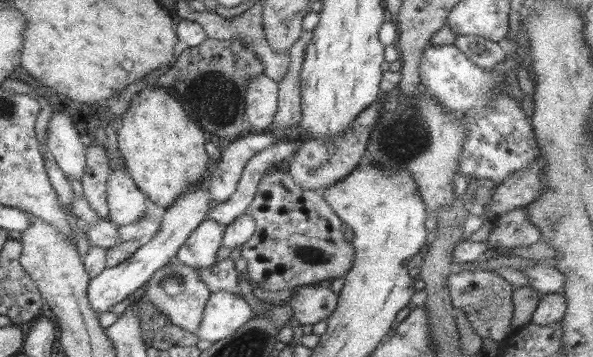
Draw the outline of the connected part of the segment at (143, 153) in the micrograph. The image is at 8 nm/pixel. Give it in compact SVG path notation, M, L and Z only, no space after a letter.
M153 83L138 93L137 101L124 114L118 147L135 186L149 196L155 207L163 210L173 206L179 194L199 184L209 168L202 127L185 112L175 94Z

